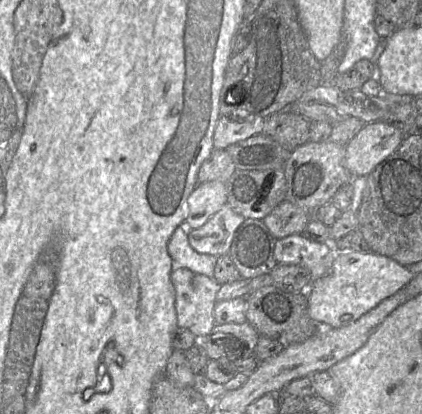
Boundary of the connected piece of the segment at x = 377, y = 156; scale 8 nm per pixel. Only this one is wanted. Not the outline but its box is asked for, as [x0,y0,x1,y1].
[344,121,403,177]

